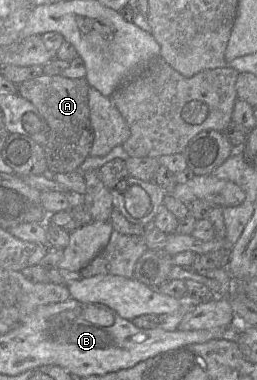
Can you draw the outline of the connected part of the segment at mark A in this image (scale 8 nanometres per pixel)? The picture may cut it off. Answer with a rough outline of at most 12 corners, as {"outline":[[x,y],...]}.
{"outline":[[85,78],[18,85],[48,124],[52,174],[79,171],[94,131]]}

